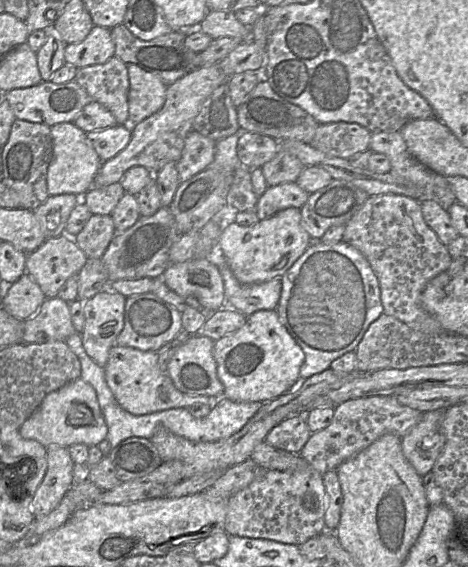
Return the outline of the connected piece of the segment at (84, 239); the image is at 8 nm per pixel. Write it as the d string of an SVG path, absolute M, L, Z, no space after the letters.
M93 214L76 235L76 244L88 258L101 259L115 235L114 222L110 215Z

